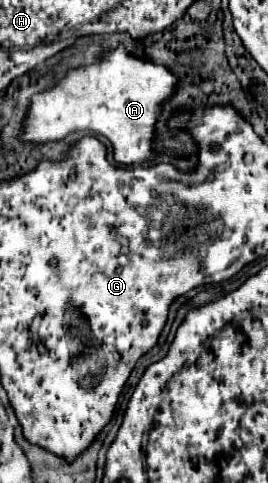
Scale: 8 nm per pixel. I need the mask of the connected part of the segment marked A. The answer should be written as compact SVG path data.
M117 47L113 53L105 53L99 65L73 69L57 87L33 97L21 139L45 143L63 139L71 131L95 131L111 141L115 161L139 165L155 157L149 149L155 115L159 105L173 95L175 81L177 79L165 67L155 65L147 57L129 57L123 47Z

